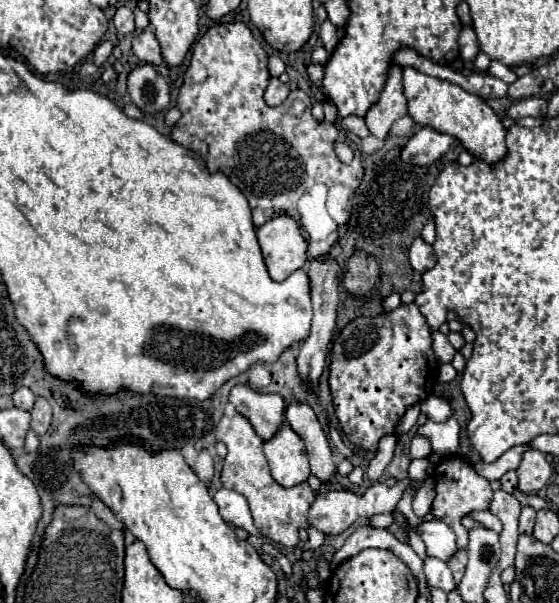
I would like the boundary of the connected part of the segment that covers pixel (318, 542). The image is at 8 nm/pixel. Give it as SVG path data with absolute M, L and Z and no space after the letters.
M309 527L307 529L308 532L308 539L303 544L302 550L306 551L309 549L319 548L325 542L325 536L322 532L318 531L314 527Z

